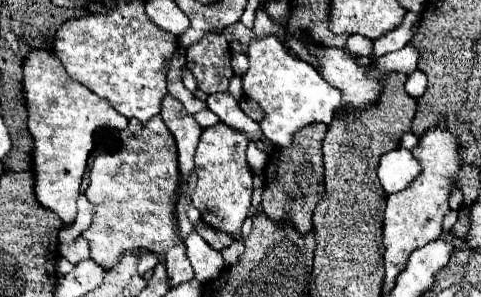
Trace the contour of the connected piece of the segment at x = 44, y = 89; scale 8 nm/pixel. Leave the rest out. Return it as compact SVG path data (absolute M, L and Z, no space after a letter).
M32 51L32 53L28 53L28 57L24 61L24 91L26 91L26 107L28 107L28 129L30 129L30 133L34 137L34 145L36 145L34 153L32 153L34 155L34 171L36 171L36 197L44 207L56 211L64 223L72 223L74 217L76 217L76 199L80 195L80 181L82 181L82 175L86 171L86 161L88 161L88 155L90 155L90 135L94 135L98 129L124 129L128 125L128 119L124 115L120 115L118 111L114 111L114 107L110 107L110 103L106 103L106 99L94 95L92 91L88 91L80 83L76 83L66 73L66 69L62 67L62 61L58 57L54 57L52 53L48 53L48 51Z

